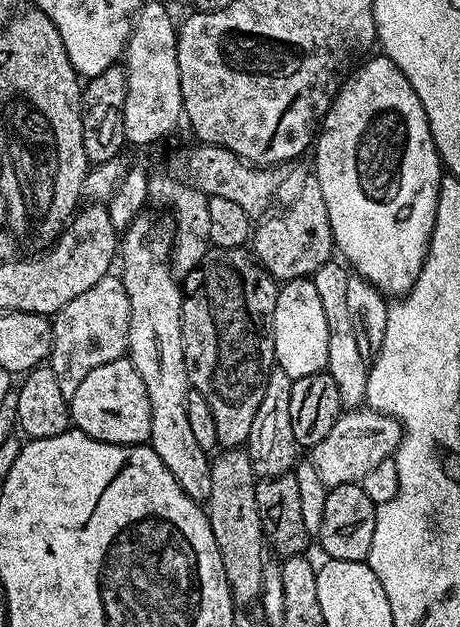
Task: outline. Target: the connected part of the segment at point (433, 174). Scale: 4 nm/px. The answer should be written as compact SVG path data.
M367 57L361 65L351 70L350 75L338 89L338 95L334 97L334 102L331 104L326 117L322 119L320 129L316 134L316 145L312 150L312 155L314 154L312 170L318 176L320 192L324 192L324 204L328 208L328 220L332 224L332 236L337 253L343 254L341 257L349 263L357 277L371 282L374 287L382 291L383 295L401 296L410 292L422 271L422 265L430 247L430 237L436 224L437 195L440 192L440 184L444 177L444 167L442 157L438 154L434 137L430 131L430 121L426 115L426 109L424 104L420 104L420 96L416 96L416 92L412 92L412 84L408 84L408 76L404 76L404 72L400 72L400 68L396 68L396 64L392 64L390 58L374 57Z

